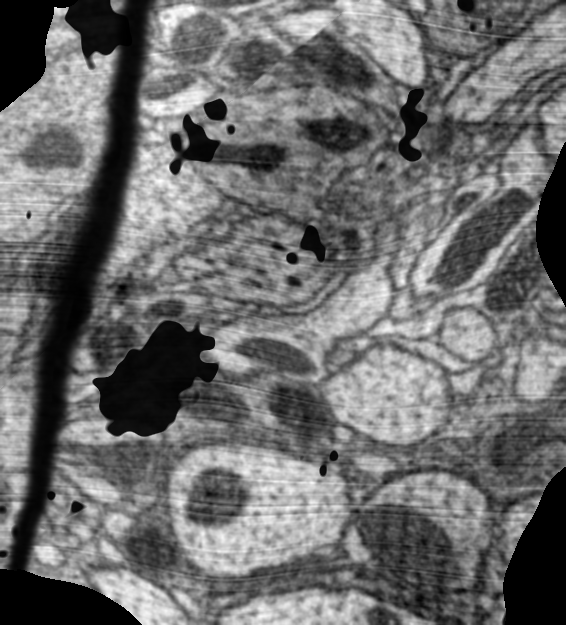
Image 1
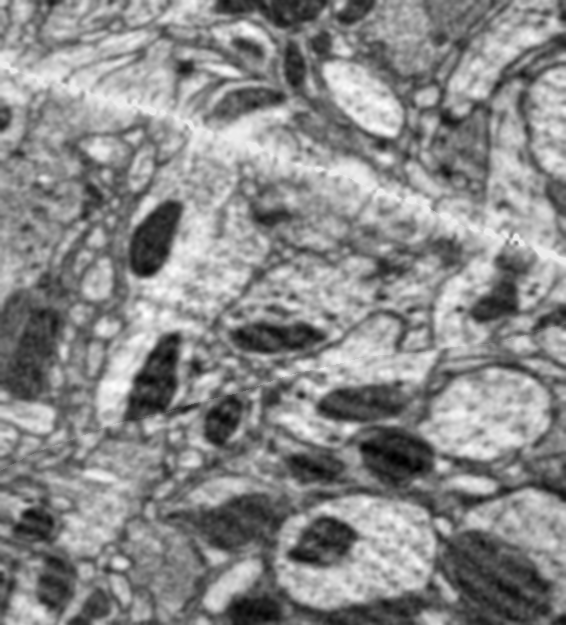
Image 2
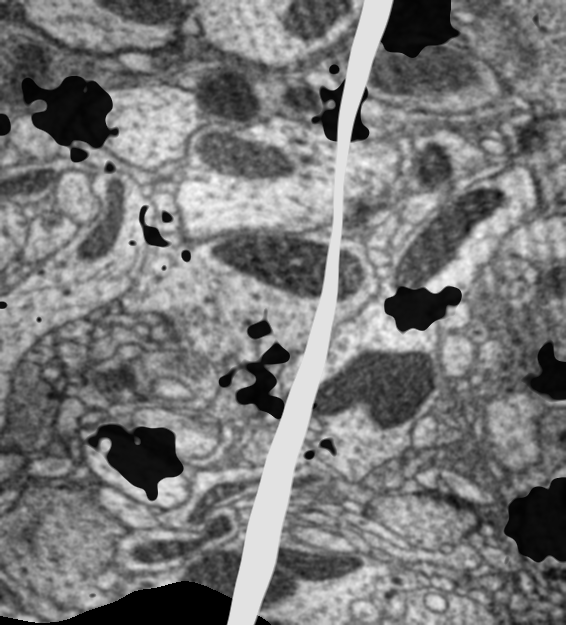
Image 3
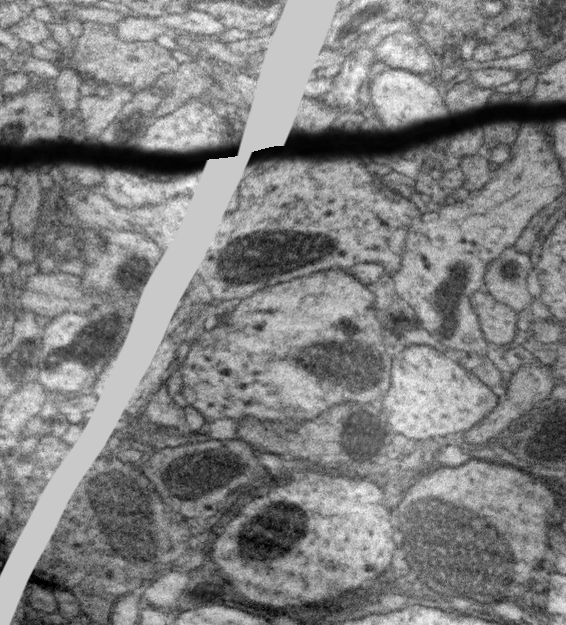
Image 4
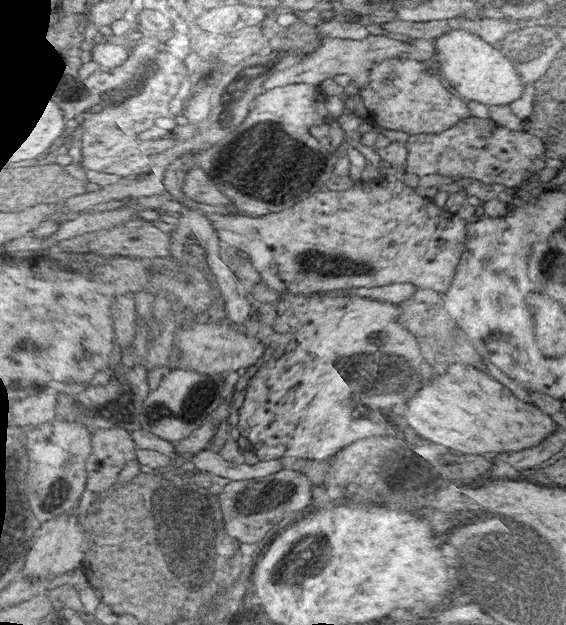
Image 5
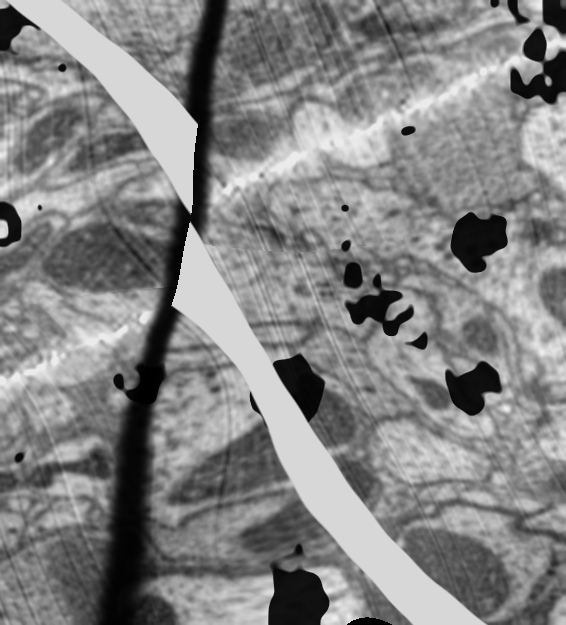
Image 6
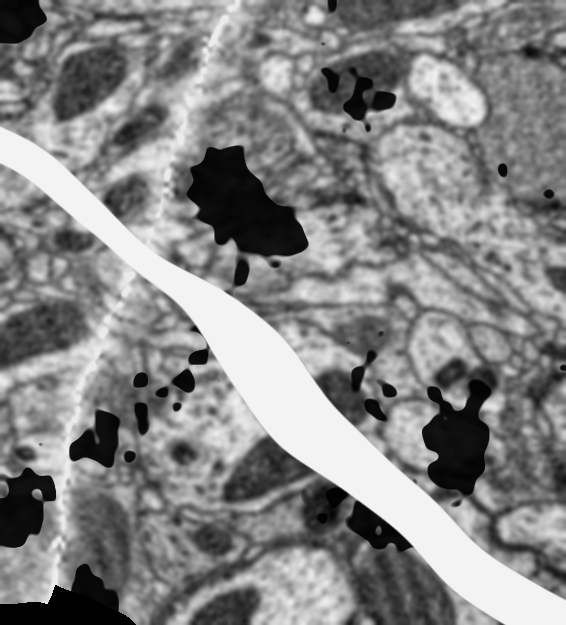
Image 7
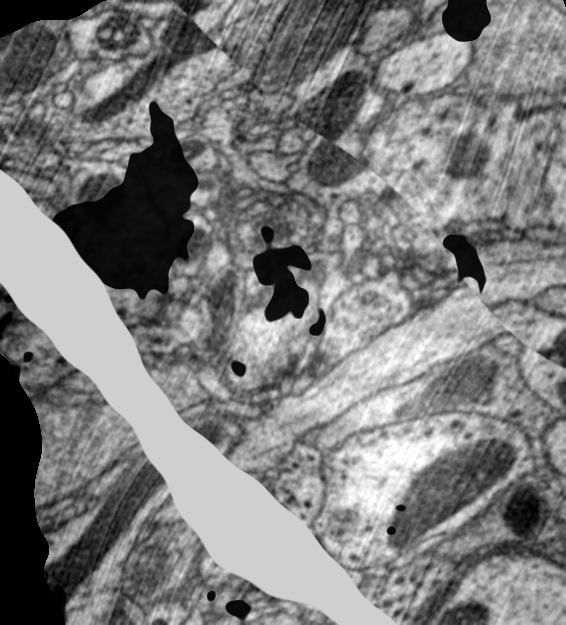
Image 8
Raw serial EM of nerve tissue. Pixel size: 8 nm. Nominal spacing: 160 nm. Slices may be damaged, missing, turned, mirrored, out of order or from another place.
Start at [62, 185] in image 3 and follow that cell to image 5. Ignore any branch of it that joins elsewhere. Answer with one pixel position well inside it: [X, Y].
[554, 329]

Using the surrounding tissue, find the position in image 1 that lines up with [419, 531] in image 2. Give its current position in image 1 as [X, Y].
[322, 506]

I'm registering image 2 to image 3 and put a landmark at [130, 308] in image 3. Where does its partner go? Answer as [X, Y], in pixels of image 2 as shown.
[426, 278]

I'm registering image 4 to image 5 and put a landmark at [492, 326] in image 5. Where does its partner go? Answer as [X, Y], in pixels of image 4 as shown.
[441, 321]

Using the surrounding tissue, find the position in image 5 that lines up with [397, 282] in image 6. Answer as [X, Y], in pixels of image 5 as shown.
[479, 225]

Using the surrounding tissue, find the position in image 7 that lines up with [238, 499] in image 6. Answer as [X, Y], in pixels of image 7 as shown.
[289, 473]

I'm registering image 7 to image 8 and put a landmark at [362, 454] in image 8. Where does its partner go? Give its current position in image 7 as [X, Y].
[229, 402]

